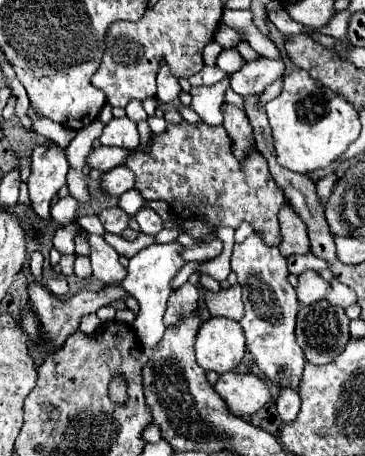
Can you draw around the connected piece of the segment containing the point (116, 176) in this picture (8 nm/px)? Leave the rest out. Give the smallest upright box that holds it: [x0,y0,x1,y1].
[102,166,134,196]

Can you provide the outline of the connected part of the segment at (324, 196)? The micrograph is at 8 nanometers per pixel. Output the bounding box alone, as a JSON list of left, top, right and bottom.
[316,172,338,206]

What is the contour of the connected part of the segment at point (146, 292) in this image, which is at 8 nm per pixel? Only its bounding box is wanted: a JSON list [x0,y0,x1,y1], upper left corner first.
[122,242,186,350]

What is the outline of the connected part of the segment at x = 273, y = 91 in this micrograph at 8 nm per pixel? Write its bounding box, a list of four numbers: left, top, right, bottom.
[258,78,282,107]

